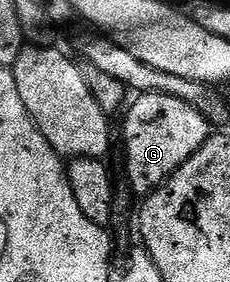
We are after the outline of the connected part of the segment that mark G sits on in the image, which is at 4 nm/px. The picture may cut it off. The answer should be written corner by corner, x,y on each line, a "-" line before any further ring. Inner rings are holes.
160,92
137,94
127,104
126,114
123,119
124,167
128,170
129,185
140,194
140,197
151,195
161,183
165,183
210,137
210,124
208,120
204,119
198,109
191,107
186,101
179,100
178,97
166,96

